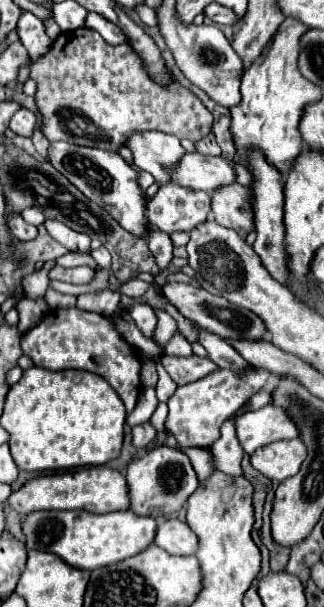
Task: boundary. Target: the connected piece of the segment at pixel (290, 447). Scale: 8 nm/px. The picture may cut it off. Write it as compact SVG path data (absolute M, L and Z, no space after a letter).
M285 439L259 447L251 455L251 465L269 479L285 481L299 471L305 457L307 449L301 439Z

